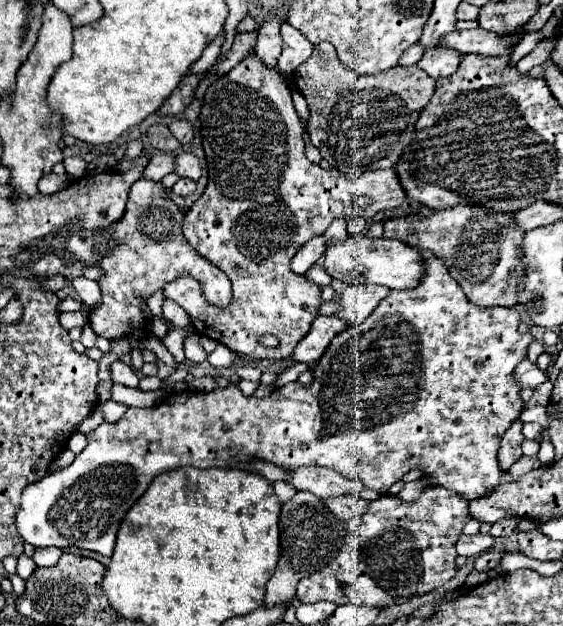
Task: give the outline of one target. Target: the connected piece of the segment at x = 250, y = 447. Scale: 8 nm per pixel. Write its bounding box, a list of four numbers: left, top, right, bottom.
[17,249,533,557]

